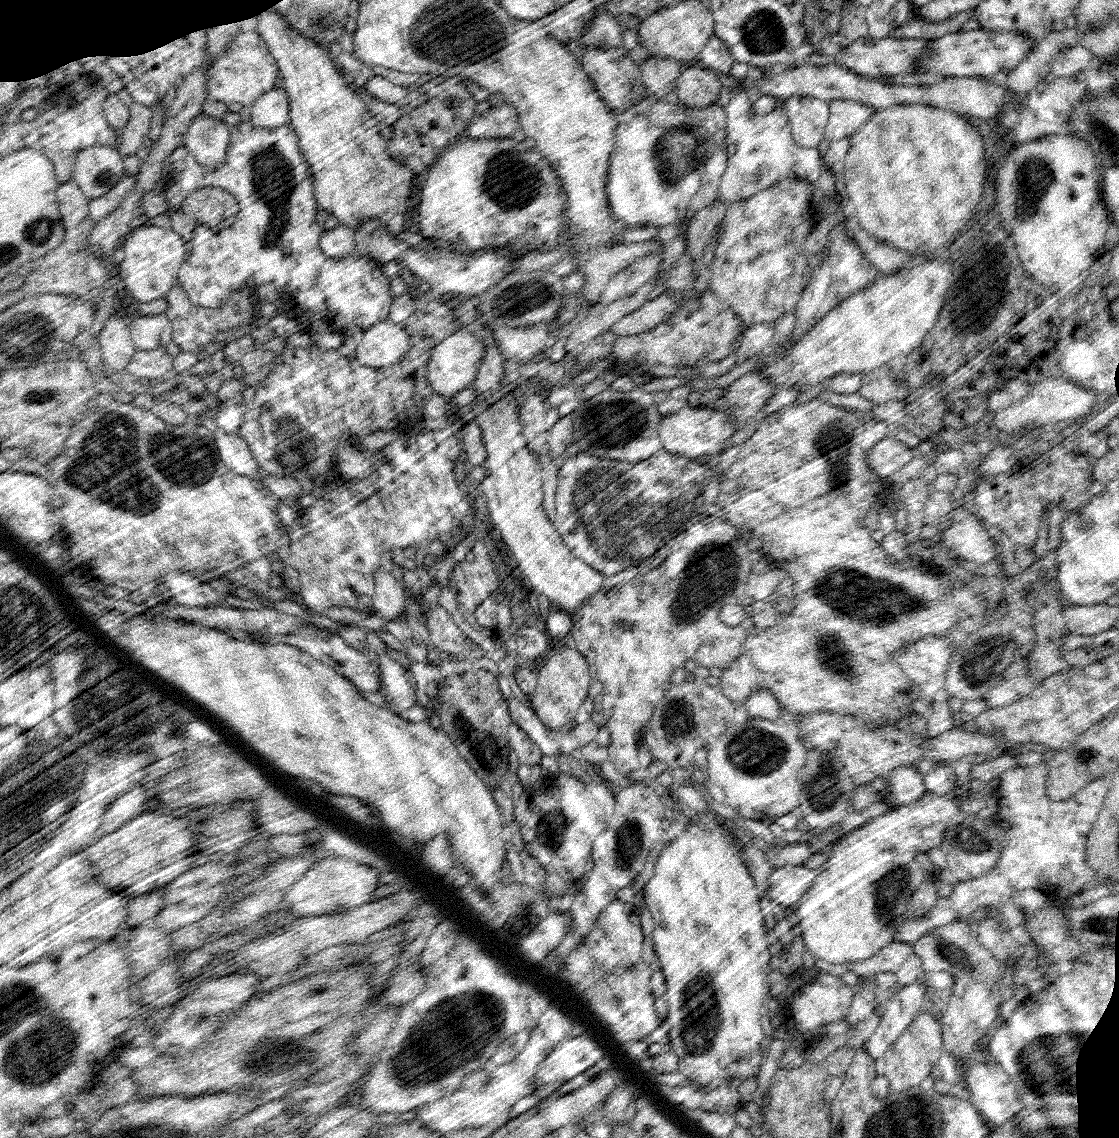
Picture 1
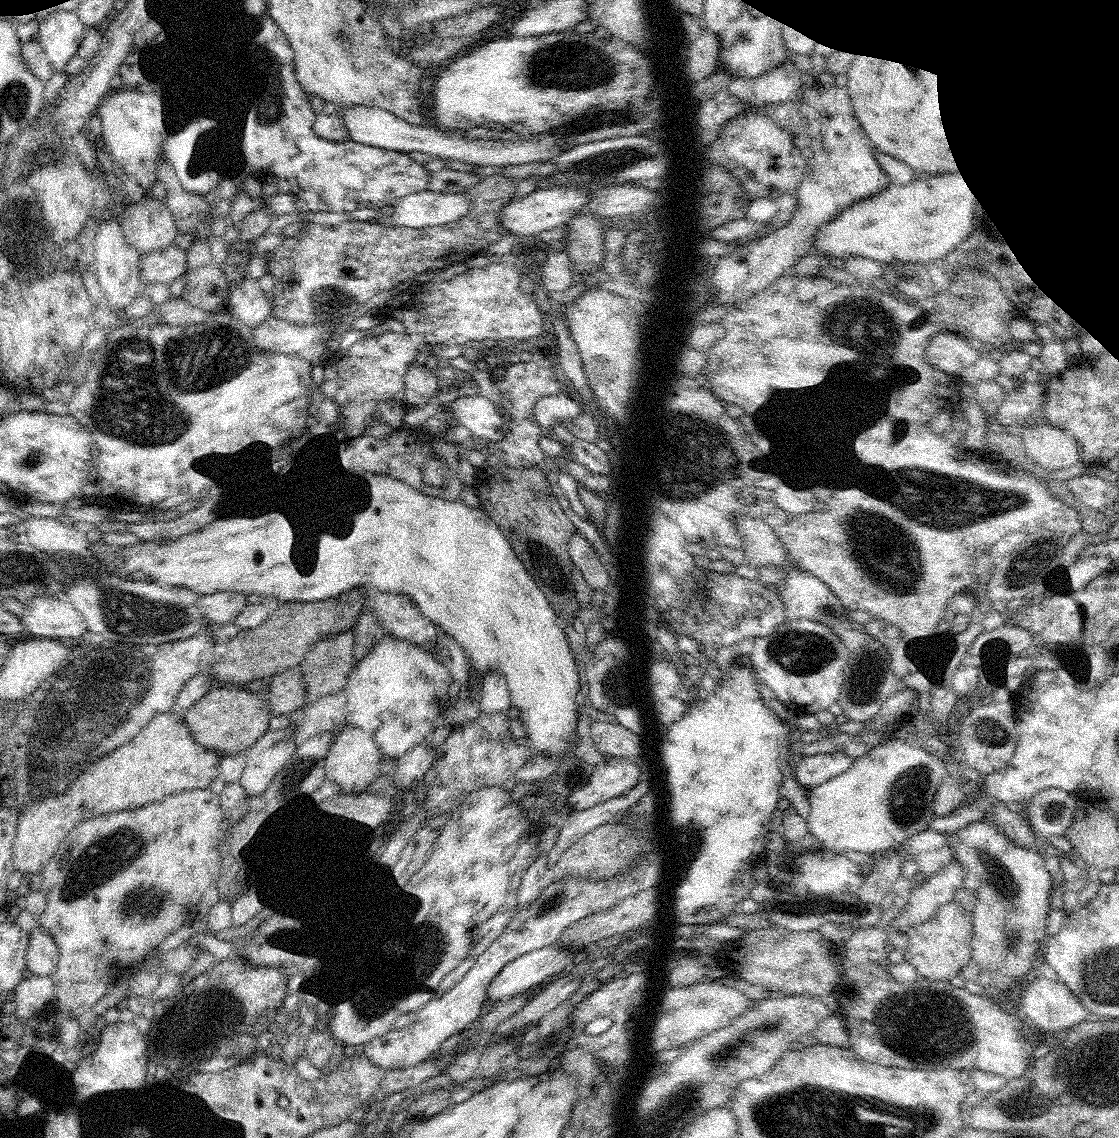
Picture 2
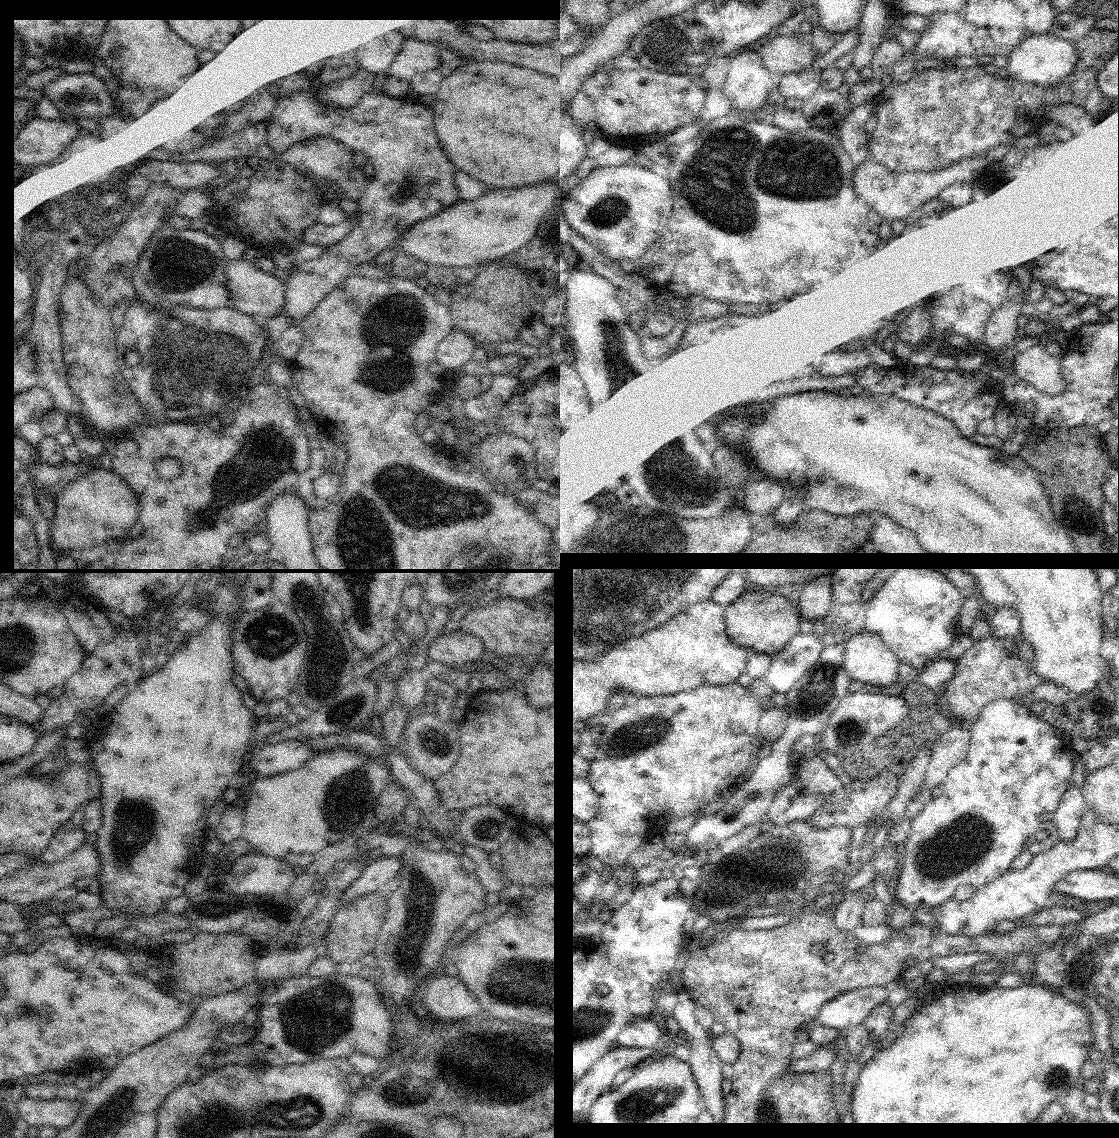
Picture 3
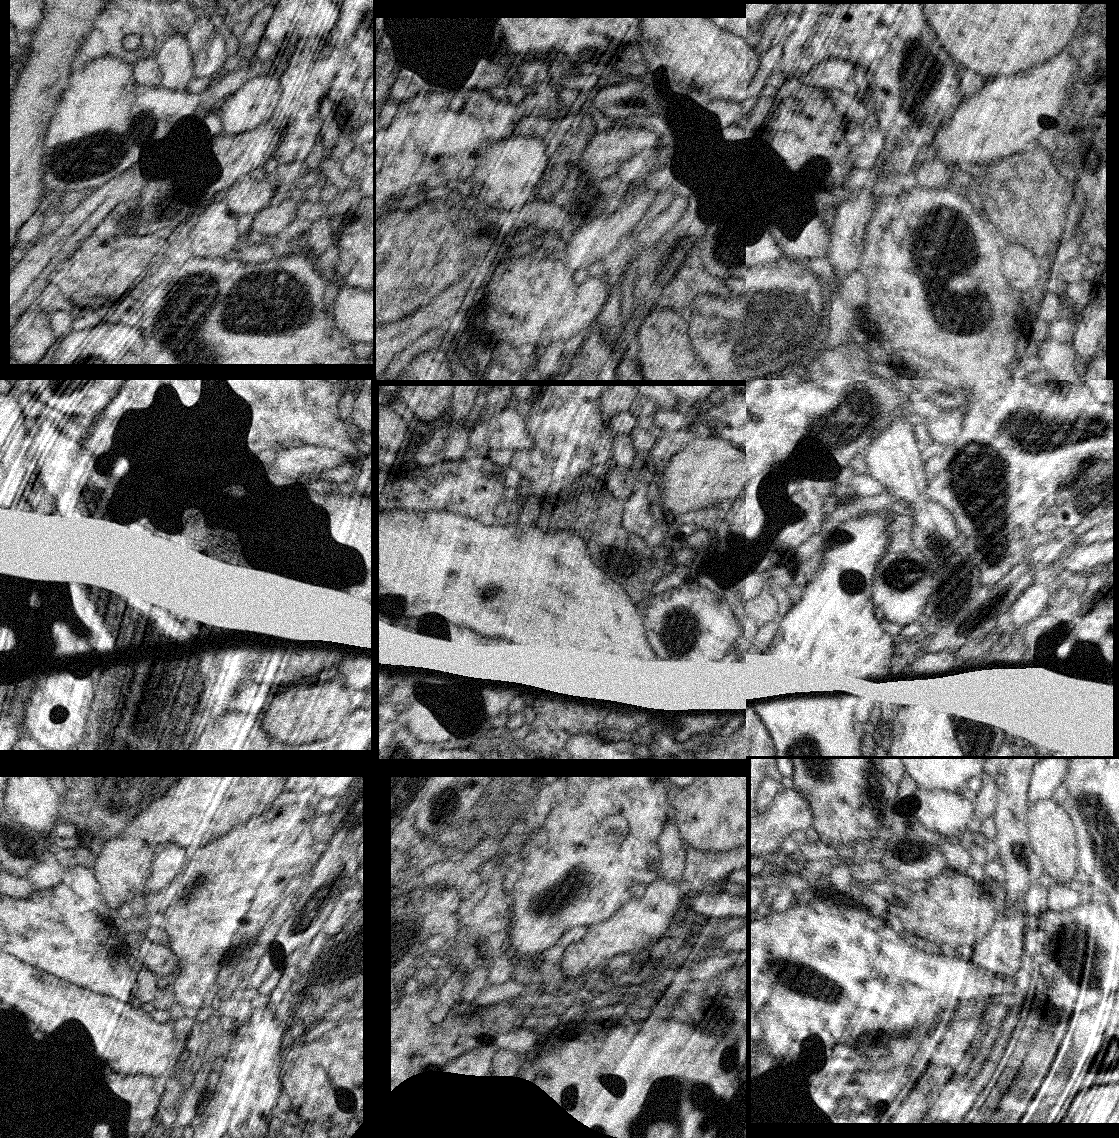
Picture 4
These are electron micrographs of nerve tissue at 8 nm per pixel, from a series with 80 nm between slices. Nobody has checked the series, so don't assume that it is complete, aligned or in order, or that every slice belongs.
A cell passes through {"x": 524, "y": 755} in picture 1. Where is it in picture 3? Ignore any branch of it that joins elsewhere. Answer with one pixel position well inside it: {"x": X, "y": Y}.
{"x": 20, "y": 538}

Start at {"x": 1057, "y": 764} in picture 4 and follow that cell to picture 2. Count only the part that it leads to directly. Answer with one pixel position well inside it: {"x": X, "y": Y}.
{"x": 921, "y": 902}

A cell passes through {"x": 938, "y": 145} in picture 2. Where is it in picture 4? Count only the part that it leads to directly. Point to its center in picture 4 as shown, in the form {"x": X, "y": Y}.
{"x": 999, "y": 13}

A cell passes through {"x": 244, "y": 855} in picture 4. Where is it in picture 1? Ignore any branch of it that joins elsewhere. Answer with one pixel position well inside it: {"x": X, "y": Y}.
{"x": 7, "y": 1047}

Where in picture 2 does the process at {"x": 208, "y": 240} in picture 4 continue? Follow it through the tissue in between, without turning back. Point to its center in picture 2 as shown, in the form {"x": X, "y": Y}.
{"x": 117, "y": 272}

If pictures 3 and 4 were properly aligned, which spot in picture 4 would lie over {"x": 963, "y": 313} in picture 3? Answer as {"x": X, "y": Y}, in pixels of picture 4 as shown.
{"x": 425, "y": 401}

